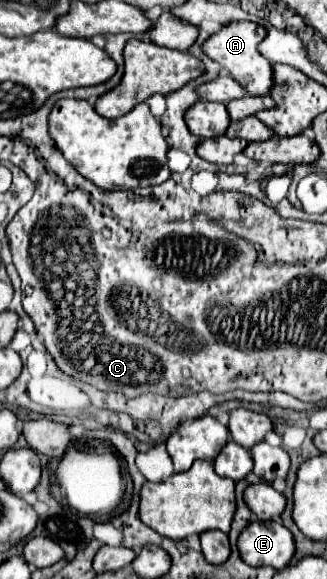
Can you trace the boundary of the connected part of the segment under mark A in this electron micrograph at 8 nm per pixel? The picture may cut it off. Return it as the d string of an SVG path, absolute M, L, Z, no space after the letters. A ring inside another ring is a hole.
M227 22L225 26L221 26L221 30L213 32L205 42L203 42L203 52L215 60L217 64L221 64L229 76L233 76L233 80L237 80L249 94L253 96L263 96L269 92L269 84L271 84L271 62L265 60L259 52L257 52L257 44L265 38L265 28L261 24L255 22Z

